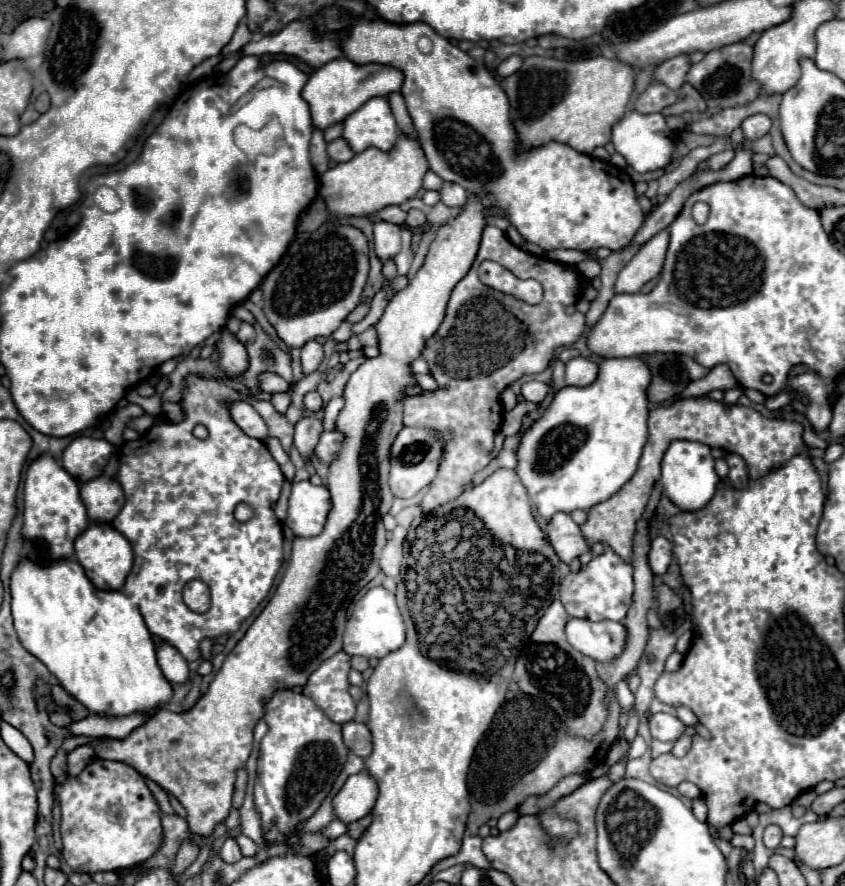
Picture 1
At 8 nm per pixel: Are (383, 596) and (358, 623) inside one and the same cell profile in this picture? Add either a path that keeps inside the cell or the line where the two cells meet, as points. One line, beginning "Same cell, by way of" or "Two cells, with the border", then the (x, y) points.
Same cell, by way of (359, 624)

